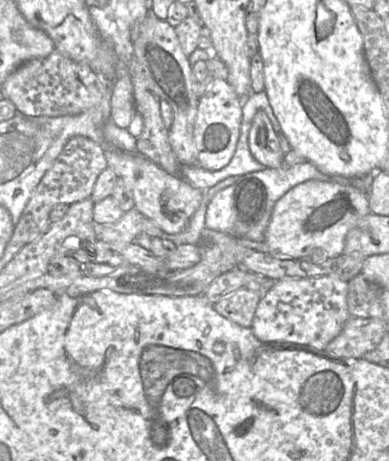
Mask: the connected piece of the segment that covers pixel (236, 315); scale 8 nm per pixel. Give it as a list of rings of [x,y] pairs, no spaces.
[[[243,287],[213,303],[212,307],[230,322],[243,328],[250,328],[261,296],[262,294]]]

